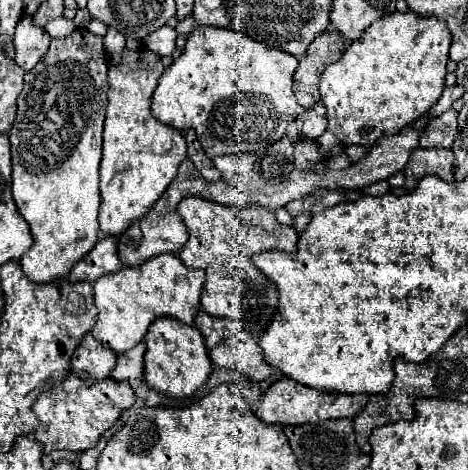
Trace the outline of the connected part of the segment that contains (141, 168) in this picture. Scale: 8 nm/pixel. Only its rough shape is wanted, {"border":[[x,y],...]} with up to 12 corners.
{"border":[[124,50],[108,70],[100,232],[144,220],[186,158],[150,116],[164,66]]}

